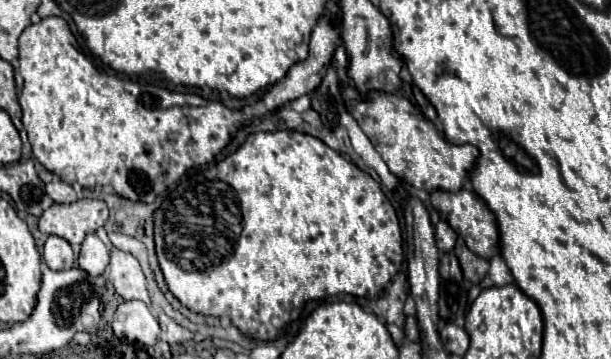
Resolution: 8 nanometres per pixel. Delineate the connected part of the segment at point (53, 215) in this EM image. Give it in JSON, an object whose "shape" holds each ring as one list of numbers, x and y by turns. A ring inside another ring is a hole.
{"shape":[[79,199,69,205,53,203,39,217,39,231,45,235,65,237,71,245,83,243,87,233,95,233,105,225,109,207,101,199]]}

